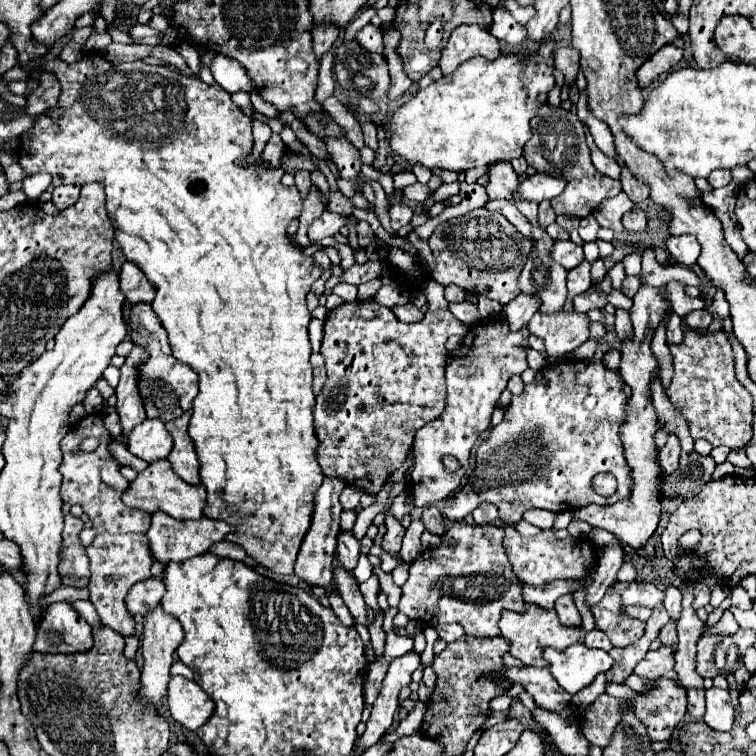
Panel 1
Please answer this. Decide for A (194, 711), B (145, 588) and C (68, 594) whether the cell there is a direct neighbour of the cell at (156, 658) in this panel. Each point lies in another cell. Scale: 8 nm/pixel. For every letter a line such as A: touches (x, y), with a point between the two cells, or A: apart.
A: touches (167, 684)
B: touches (152, 610)
C: apart

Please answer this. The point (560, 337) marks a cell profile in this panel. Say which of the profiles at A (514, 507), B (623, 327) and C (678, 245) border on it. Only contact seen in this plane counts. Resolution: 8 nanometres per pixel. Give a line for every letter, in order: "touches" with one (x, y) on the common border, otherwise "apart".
A: touches (558, 358)
B: apart
C: apart

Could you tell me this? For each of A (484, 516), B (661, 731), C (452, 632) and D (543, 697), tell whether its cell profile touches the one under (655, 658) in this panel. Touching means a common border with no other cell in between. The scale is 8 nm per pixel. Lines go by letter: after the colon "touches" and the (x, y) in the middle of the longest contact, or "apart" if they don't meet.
A: apart
B: touches (667, 678)
C: apart
D: apart

